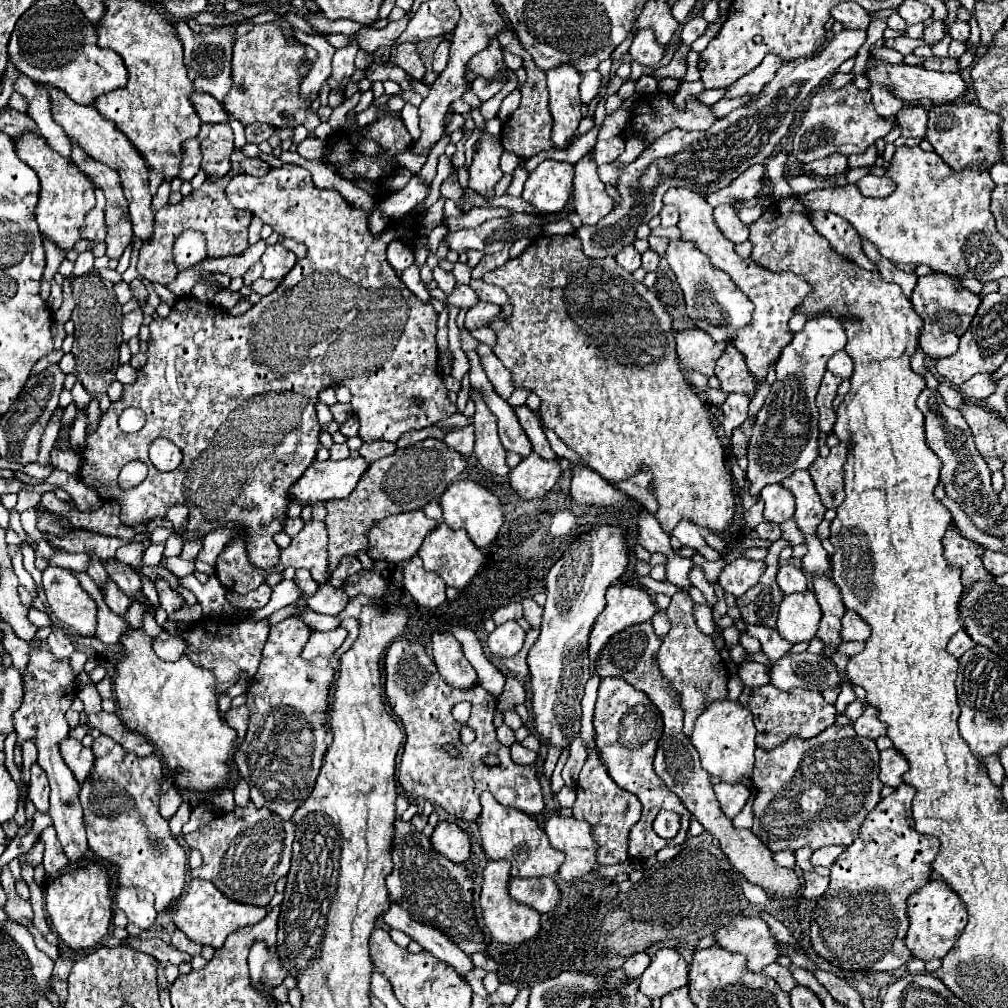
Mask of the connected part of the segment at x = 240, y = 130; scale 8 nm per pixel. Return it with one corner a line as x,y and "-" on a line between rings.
229,118
229,124
233,126
234,149
235,151
240,151
240,149
246,144
244,127
241,126
239,122
231,120
231,118

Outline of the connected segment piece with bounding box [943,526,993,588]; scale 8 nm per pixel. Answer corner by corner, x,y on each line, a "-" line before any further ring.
951,526
943,538
945,544
945,558
947,562
951,562
951,566
961,568
961,580
963,586
969,588
973,582
977,580
993,580
993,576
987,574
983,562
981,562
981,554
983,554
983,546
975,546
975,542
965,540
963,536
959,536
959,532

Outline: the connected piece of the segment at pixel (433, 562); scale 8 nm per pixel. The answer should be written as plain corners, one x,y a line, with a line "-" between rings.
445,522
439,524
431,534
427,534
427,538
423,540
421,548
419,548
419,556
423,560
423,566
435,574
439,574
447,586
463,590
469,580
475,576
475,572
479,570
479,566
483,564
483,552
467,538
467,532
461,530
451,530

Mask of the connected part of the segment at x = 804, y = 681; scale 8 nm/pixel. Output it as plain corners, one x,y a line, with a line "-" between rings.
785,654
779,662
769,666
771,684
779,690
805,688
805,690
827,690
839,686
841,678
833,662
817,654

